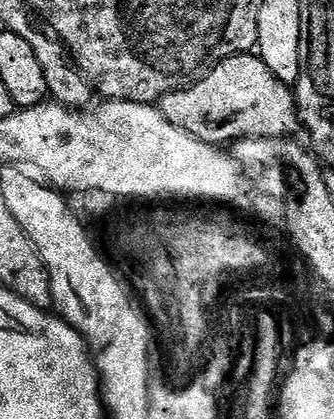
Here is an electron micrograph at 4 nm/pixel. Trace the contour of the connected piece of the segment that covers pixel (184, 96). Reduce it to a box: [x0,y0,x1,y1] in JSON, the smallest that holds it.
[160,54,300,146]

